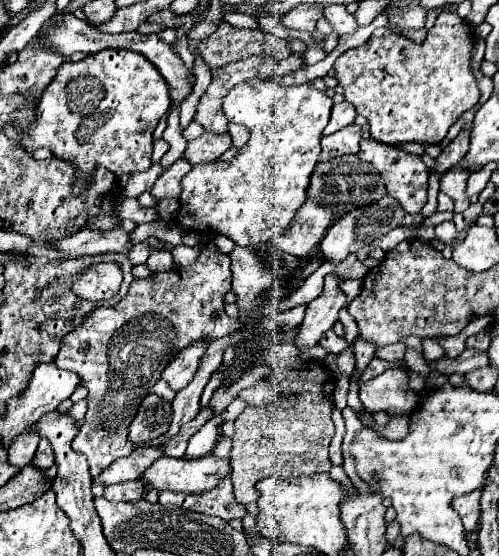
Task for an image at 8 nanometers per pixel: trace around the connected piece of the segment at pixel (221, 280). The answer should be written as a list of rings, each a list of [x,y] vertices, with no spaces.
[[[209,243],[201,247],[195,265],[135,279],[125,299],[115,307],[99,307],[63,339],[55,365],[81,375],[83,385],[89,389],[89,409],[79,435],[73,439],[73,449],[87,457],[91,477],[97,477],[113,461],[133,453],[135,447],[127,439],[127,433],[141,399],[145,393],[151,393],[161,371],[183,347],[199,339],[217,339],[241,329],[241,321],[233,321],[223,311],[223,299],[231,291],[229,267],[229,255],[219,253]]]

